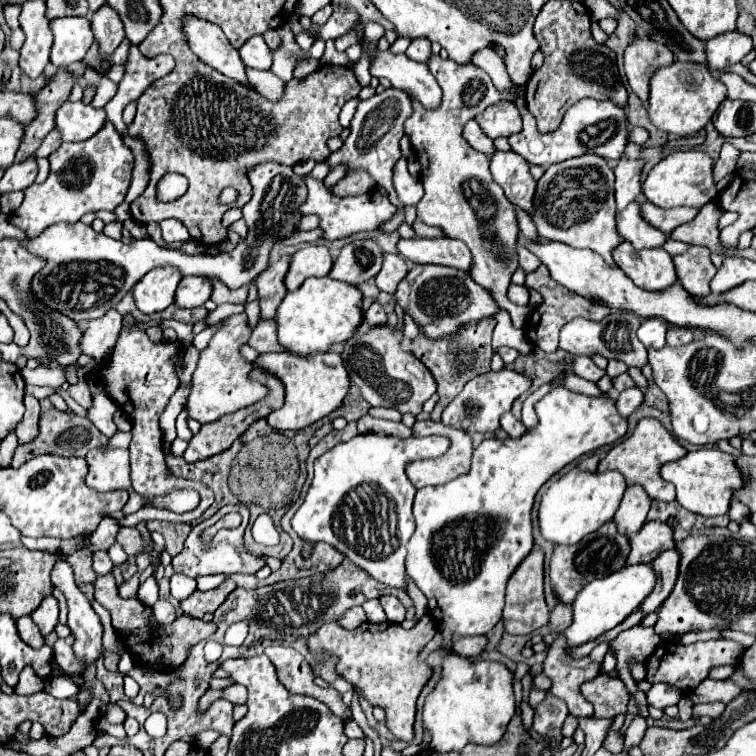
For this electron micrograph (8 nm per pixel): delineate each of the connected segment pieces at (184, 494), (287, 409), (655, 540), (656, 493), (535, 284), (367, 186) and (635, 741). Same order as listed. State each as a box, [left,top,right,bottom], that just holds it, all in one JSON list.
[[150,490,198,512],[254,352,350,430],[626,522,676,564],[598,418,686,502],[526,264,610,352],[334,172,376,196],[624,714,646,750]]

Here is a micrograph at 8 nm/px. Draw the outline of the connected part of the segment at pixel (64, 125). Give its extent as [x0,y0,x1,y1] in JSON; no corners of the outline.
[56,100,104,142]

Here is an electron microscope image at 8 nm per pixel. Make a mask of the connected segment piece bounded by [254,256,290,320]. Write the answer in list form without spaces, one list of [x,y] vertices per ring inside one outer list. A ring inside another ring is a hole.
[[[282,256],[276,264],[270,264],[256,280],[258,288],[258,302],[260,302],[260,320],[270,320],[276,316],[276,308],[286,296],[284,274],[288,272],[290,256]]]

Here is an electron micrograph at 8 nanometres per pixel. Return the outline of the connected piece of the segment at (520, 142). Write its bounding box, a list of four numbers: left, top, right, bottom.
[508,98,628,166]

